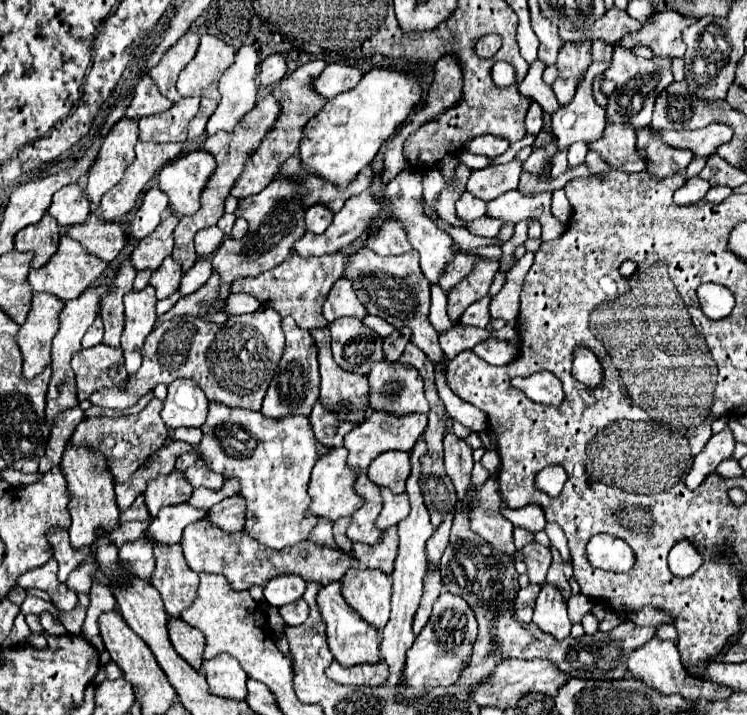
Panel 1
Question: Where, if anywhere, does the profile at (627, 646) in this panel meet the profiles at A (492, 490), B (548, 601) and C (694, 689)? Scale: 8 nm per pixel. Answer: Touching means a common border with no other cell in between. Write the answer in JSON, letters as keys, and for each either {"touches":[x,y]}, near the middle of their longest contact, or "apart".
{"A":{"touches":[490,543]},"B":{"touches":[549,633]},"C":{"touches":[635,651]}}

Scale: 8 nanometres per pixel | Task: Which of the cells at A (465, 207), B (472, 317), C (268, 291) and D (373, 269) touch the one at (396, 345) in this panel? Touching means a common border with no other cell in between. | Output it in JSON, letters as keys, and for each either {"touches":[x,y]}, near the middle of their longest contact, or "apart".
{"A":"apart","B":"apart","C":"apart","D":{"touches":[409,328]}}

